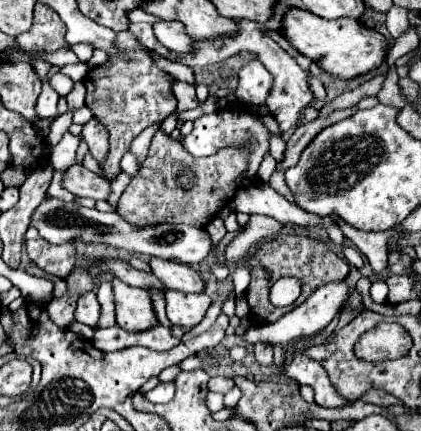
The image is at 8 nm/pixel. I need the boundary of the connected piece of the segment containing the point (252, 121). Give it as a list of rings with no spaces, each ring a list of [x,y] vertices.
[[[241,107],[233,109],[233,111],[215,111],[211,115],[201,115],[193,121],[193,131],[187,137],[181,137],[183,147],[193,155],[193,157],[207,157],[217,153],[223,147],[239,147],[237,143],[245,143],[245,147],[249,147],[249,161],[247,161],[247,171],[241,175],[241,185],[251,183],[257,175],[257,169],[263,161],[263,155],[269,151],[269,143],[267,143],[269,131],[249,113],[245,113]]]

